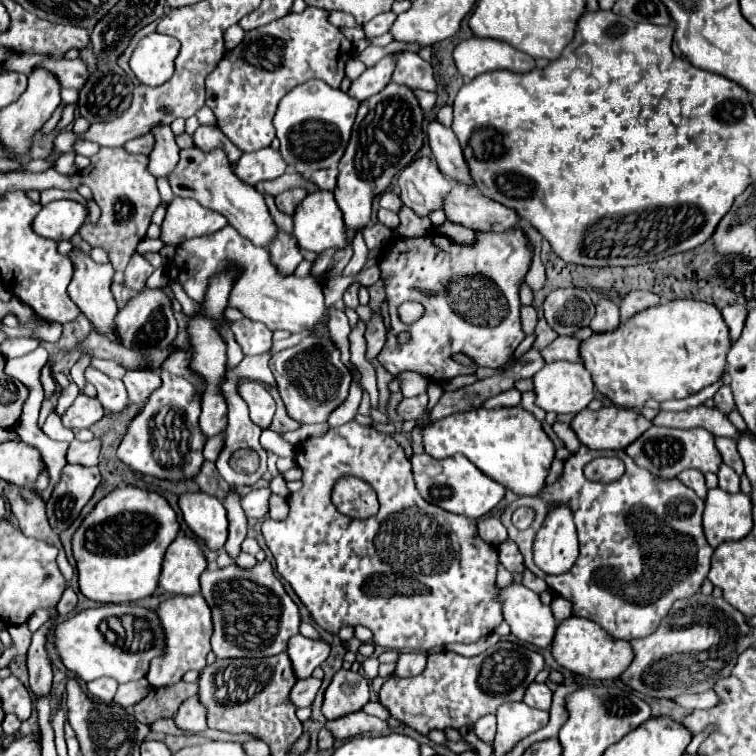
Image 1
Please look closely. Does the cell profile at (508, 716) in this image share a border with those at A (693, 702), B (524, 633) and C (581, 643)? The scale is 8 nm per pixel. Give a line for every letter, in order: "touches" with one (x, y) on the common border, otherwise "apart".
A: apart
B: apart
C: apart

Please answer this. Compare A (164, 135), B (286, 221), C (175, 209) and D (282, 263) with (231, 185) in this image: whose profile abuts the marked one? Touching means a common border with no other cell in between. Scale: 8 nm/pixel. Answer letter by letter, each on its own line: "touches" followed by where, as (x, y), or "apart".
A: touches (176, 164)
B: touches (269, 212)
C: touches (204, 206)
D: touches (273, 239)

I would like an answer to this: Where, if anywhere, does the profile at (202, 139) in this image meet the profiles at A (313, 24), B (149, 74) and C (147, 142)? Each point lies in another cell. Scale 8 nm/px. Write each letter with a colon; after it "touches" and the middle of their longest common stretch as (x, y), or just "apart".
A: touches (229, 139)
B: apart
C: apart

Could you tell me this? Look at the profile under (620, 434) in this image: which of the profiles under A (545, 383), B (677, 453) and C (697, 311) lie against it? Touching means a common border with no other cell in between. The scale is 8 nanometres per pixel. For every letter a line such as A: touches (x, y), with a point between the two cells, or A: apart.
A: touches (580, 411)
B: touches (638, 437)
C: touches (622, 406)

